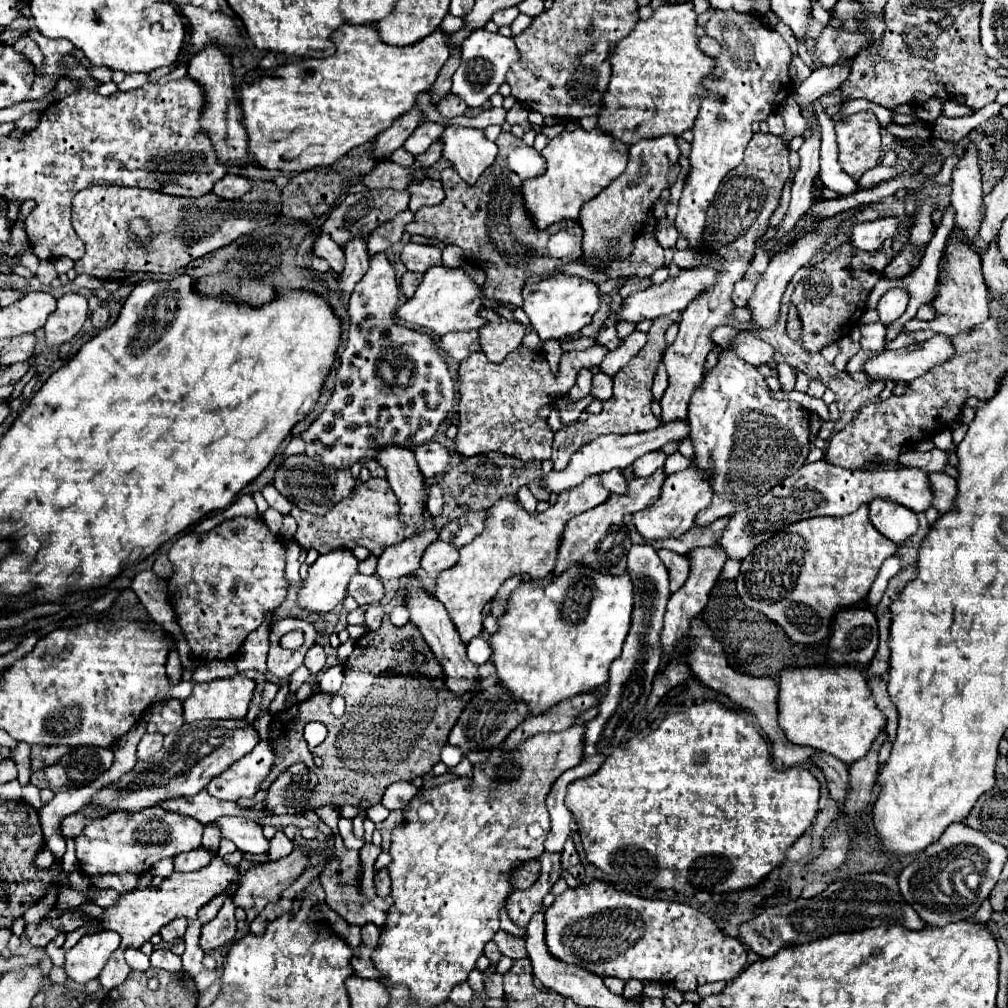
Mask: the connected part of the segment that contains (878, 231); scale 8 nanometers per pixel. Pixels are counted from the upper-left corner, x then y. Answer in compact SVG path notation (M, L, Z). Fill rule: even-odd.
M879 218L879 220L873 220L873 222L859 222L851 228L849 242L857 250L875 252L875 250L881 248L883 240L895 238L899 234L897 226L899 226L897 218Z

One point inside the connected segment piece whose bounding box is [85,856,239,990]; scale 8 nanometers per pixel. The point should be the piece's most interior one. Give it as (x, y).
(136, 916)

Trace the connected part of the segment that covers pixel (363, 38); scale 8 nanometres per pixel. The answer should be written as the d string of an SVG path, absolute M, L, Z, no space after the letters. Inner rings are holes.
M343 24L335 30L333 42L337 52L329 58L301 58L297 62L277 66L271 74L261 68L245 74L241 82L243 124L249 136L249 150L261 168L307 172L333 166L351 148L371 142L377 134L387 130L397 116L411 110L417 94L431 88L449 58L443 32L433 32L411 46L389 46L381 42L373 26Z

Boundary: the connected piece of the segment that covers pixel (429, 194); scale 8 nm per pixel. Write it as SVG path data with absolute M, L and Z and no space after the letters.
M423 178L423 182L413 182L407 190L411 194L409 208L413 212L417 212L421 206L441 204L443 198L445 198L445 192L443 192L441 182L435 180L435 178Z

